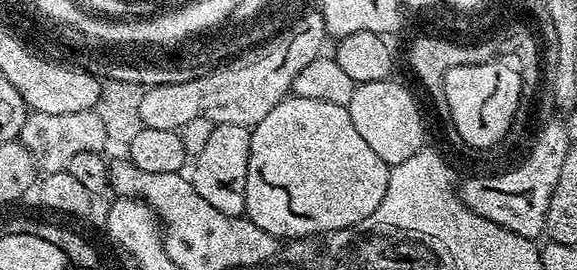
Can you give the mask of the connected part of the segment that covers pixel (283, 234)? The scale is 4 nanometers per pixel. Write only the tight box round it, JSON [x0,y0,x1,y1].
[244,97,390,241]

